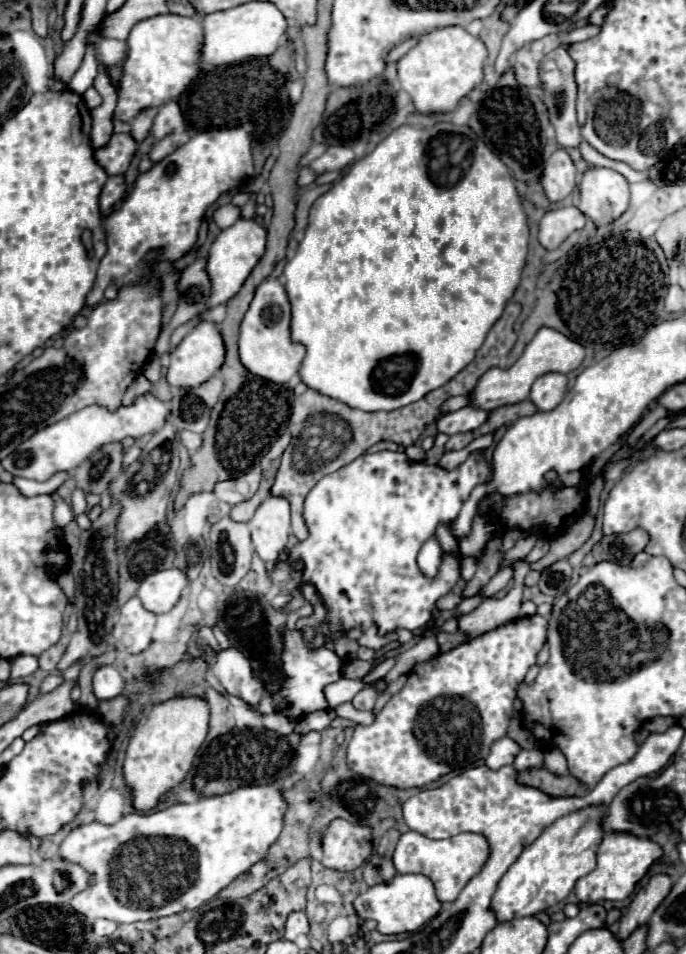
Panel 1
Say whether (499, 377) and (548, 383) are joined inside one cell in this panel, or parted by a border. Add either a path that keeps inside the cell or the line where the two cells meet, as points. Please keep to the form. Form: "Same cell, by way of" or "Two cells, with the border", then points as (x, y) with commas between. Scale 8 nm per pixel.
Two cells, with the border (530, 399), (532, 385), (539, 376), (549, 372), (560, 372), (570, 376)

